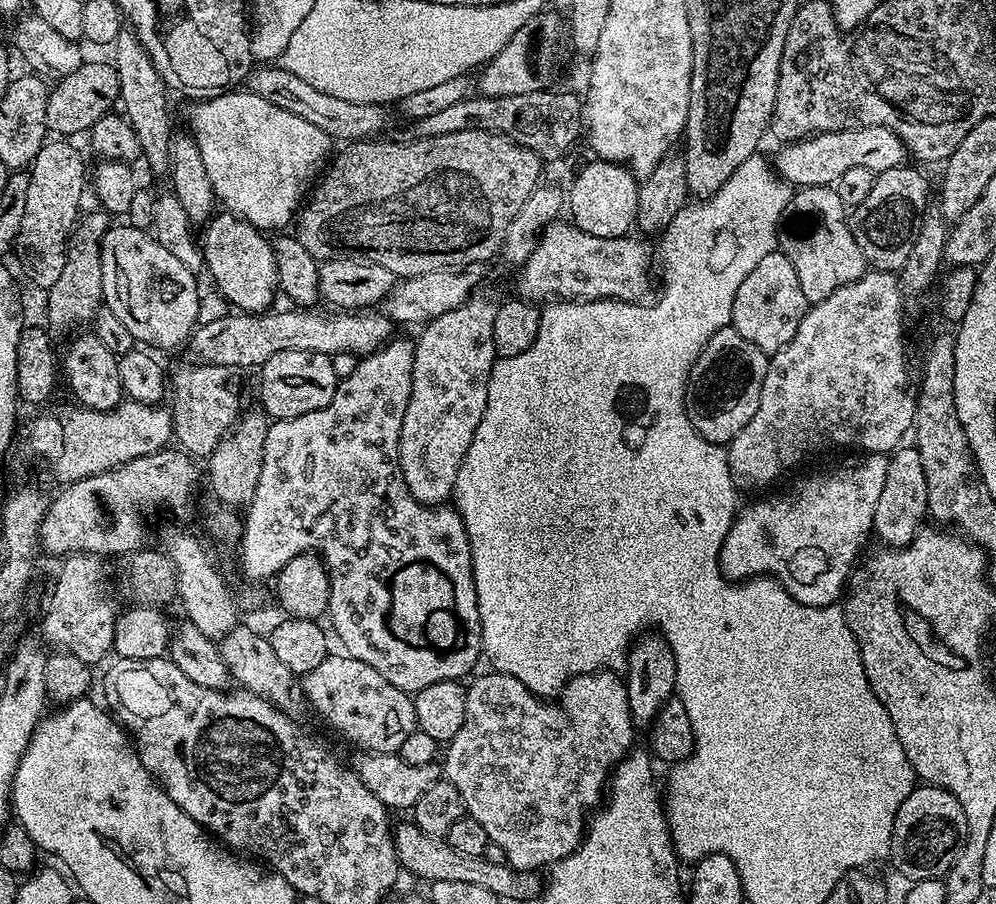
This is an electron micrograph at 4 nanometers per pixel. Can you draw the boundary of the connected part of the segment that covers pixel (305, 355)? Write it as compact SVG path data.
M282 350L282 354L274 354L274 358L266 361L259 372L262 408L272 420L289 420L322 410L336 393L338 377L334 374L332 357L321 352Z

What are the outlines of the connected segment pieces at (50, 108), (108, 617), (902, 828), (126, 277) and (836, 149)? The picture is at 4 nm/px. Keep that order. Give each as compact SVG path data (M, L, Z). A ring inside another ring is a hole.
M100 60L81 62L78 70L59 77L51 85L46 102L46 122L53 133L64 138L76 138L79 132L87 133L107 112L113 111L120 99L118 74L115 63L103 64ZM56 112L64 112L64 117L56 116Z
M69 554L61 564L64 565L60 568L60 577L44 612L43 639L53 649L66 651L89 666L96 666L107 652L113 651L116 643L118 608L112 605L112 596L108 593L105 561L91 554Z
M917 786L912 789L912 793L906 798L906 802L902 802L902 806L898 806L898 814L894 818L894 826L892 827L892 847L890 849L890 864L893 864L902 875L905 881L914 880L934 880L947 876L950 866L954 866L954 858L958 858L958 850L964 845L966 838L966 814L962 814L962 806L958 806L958 798L954 798L954 794L950 794L941 788L933 788L931 786Z
M116 222L109 227L100 249L103 303L114 310L114 315L130 330L133 341L153 349L183 345L198 324L202 288L196 285L197 273L186 270L186 266L145 229L131 228L126 222Z
M886 126L851 128L845 132L819 132L806 140L788 142L774 159L774 168L780 179L792 186L835 185L838 178L853 166L866 166L866 170L877 174L886 170L905 167L910 153L908 145L899 134Z

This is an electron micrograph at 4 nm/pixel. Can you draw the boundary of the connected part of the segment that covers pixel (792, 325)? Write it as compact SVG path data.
M777 250L766 254L766 258L746 274L742 286L738 286L738 294L734 294L731 327L742 334L746 342L754 342L758 350L771 354L782 350L782 346L798 334L798 326L809 307L806 294L802 294L798 274L794 274L794 266L790 266L790 258Z

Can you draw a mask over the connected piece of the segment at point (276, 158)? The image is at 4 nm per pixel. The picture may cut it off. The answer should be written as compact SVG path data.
M230 90L203 100L206 101L198 103L190 112L189 131L201 151L206 174L219 203L263 232L289 225L307 190L321 173L326 156L331 155L329 136L304 118L247 90Z

